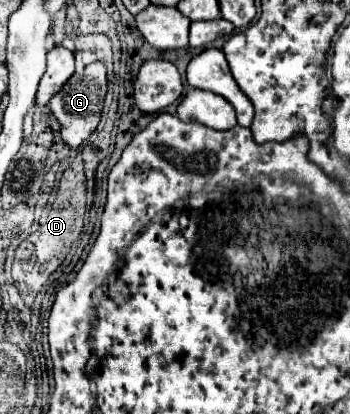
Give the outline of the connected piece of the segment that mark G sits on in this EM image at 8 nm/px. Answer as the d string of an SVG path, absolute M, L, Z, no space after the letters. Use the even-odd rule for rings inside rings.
M91 63L83 69L83 73L75 73L71 81L49 101L49 107L57 121L61 123L61 139L71 147L77 149L99 125L101 111L103 111L103 99L107 93L107 77L105 77L105 65L103 63Z

